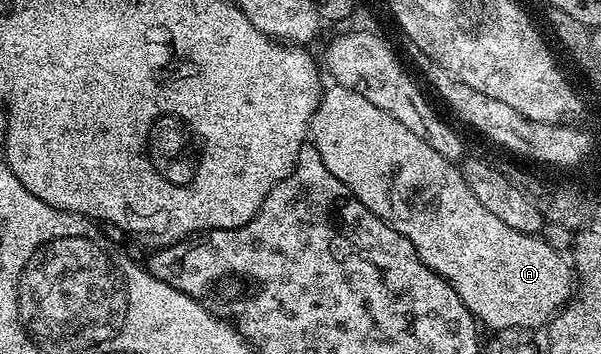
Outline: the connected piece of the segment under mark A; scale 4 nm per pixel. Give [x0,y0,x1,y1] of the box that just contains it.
[309,85,577,333]

